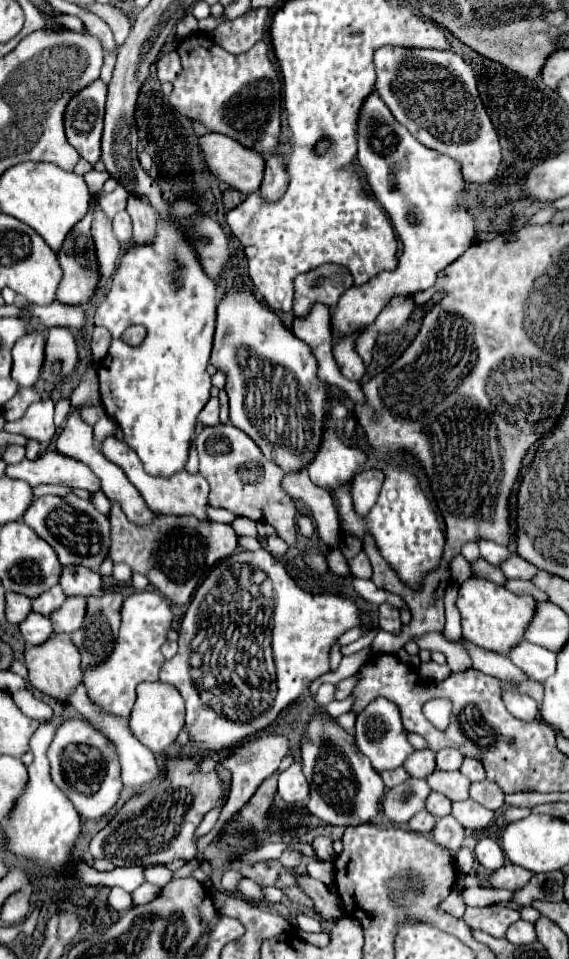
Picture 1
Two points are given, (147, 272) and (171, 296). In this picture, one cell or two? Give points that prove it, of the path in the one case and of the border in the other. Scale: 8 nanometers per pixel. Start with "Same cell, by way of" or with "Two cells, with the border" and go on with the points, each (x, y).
Same cell, by way of (161, 282)

